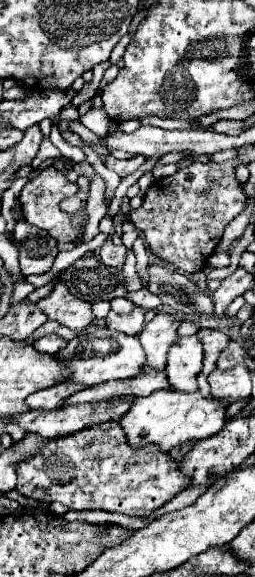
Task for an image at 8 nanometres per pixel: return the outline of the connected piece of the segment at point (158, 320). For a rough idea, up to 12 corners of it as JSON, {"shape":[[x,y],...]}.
{"shape":[[156,313],[138,335],[148,367],[162,371],[184,319]]}

